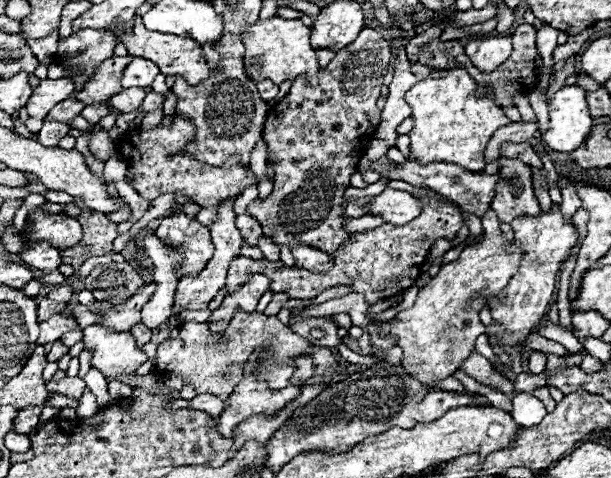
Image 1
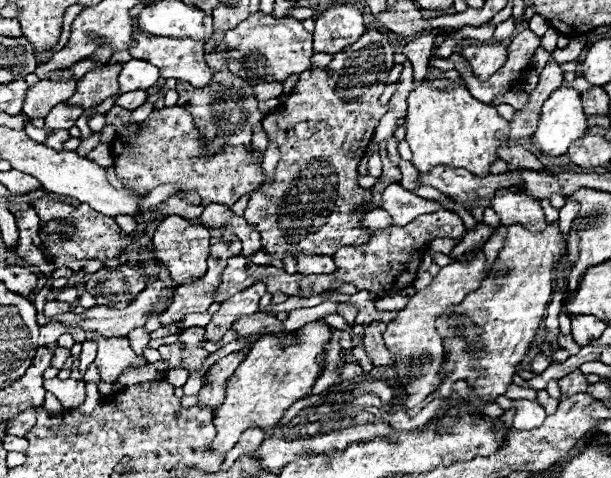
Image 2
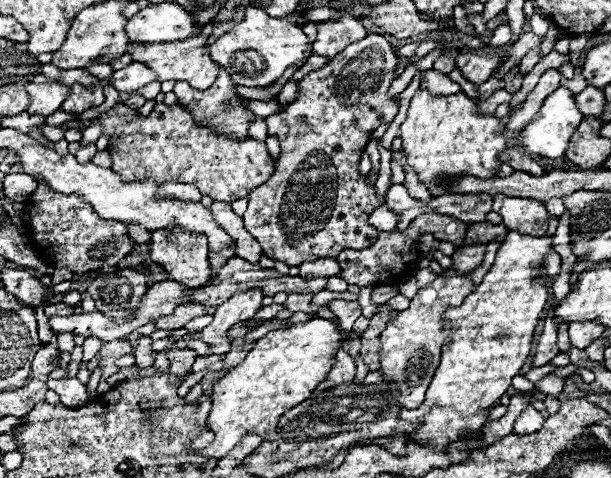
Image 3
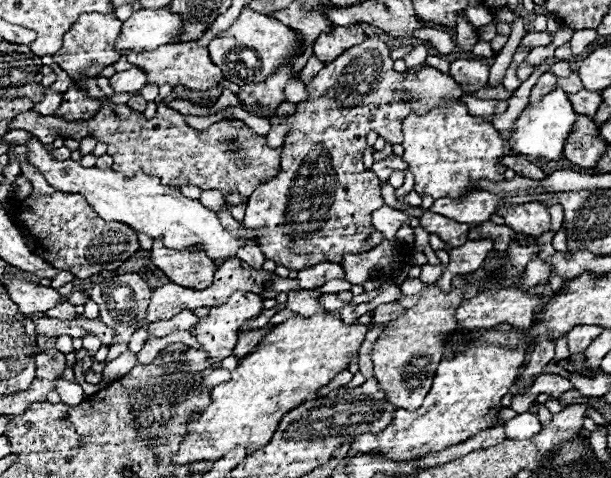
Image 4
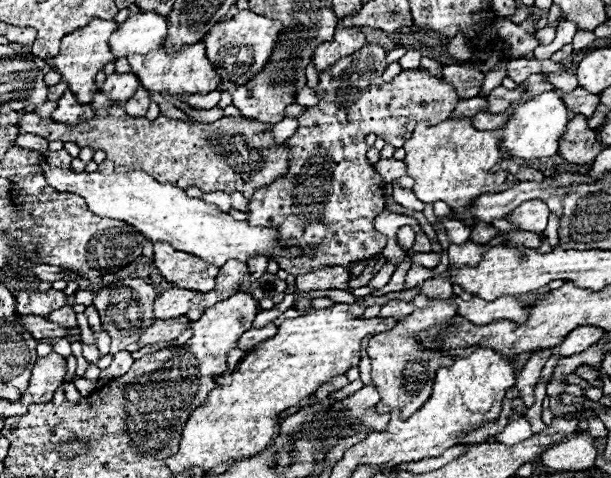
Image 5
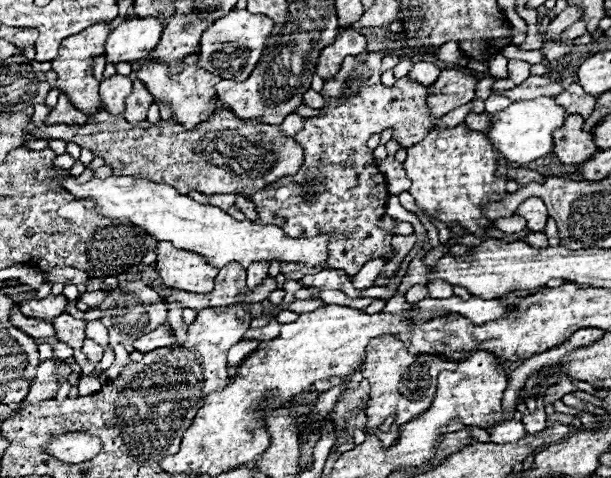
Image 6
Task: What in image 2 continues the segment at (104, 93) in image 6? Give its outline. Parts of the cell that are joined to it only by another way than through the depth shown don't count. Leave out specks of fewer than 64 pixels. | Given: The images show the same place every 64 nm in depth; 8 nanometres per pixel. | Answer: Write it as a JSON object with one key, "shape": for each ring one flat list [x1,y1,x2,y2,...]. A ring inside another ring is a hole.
{"shape":[[132,58,122,66,122,72,118,76,120,90,122,92,132,92,132,90,146,90,156,84,158,80,158,68,154,68,146,60,136,60]]}

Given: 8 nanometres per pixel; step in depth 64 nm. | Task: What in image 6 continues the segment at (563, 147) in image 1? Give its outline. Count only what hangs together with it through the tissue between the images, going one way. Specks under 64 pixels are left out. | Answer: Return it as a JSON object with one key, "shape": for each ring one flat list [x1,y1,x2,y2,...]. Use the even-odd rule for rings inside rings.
{"shape":[[540,96,534,100,520,100,510,104,506,110,492,114,492,128,486,132,494,148,516,166,526,166,532,160,544,158,554,150,552,134,562,128,566,120,566,110,556,104,554,96]]}

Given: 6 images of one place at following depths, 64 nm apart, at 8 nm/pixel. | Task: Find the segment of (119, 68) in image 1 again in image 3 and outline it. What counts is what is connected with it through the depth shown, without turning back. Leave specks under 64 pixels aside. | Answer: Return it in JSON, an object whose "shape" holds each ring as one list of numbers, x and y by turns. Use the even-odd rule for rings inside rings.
{"shape":[[110,76,104,80,96,80,94,86,84,86,84,84,72,84,72,94,64,100,62,110,80,116,84,110,100,106,104,102,104,88,112,86]]}

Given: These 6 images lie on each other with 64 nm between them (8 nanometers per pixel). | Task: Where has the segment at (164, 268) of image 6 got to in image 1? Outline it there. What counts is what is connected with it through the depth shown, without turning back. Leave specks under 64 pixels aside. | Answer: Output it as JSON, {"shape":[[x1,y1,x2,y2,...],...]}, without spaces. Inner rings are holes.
{"shape":[[184,212,162,218,156,236,168,246,184,250,184,260,178,266,178,276,198,274,214,252,210,228,198,224,198,220,186,216]]}

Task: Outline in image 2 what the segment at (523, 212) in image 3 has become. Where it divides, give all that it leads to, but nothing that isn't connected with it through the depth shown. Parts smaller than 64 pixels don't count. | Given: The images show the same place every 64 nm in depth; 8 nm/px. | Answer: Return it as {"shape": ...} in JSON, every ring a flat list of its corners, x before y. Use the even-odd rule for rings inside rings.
{"shape":[[514,188,498,190,496,196,492,198,492,208,506,226,524,224,530,226,532,230,534,228,542,230,546,226,540,202,522,190,514,190]]}

